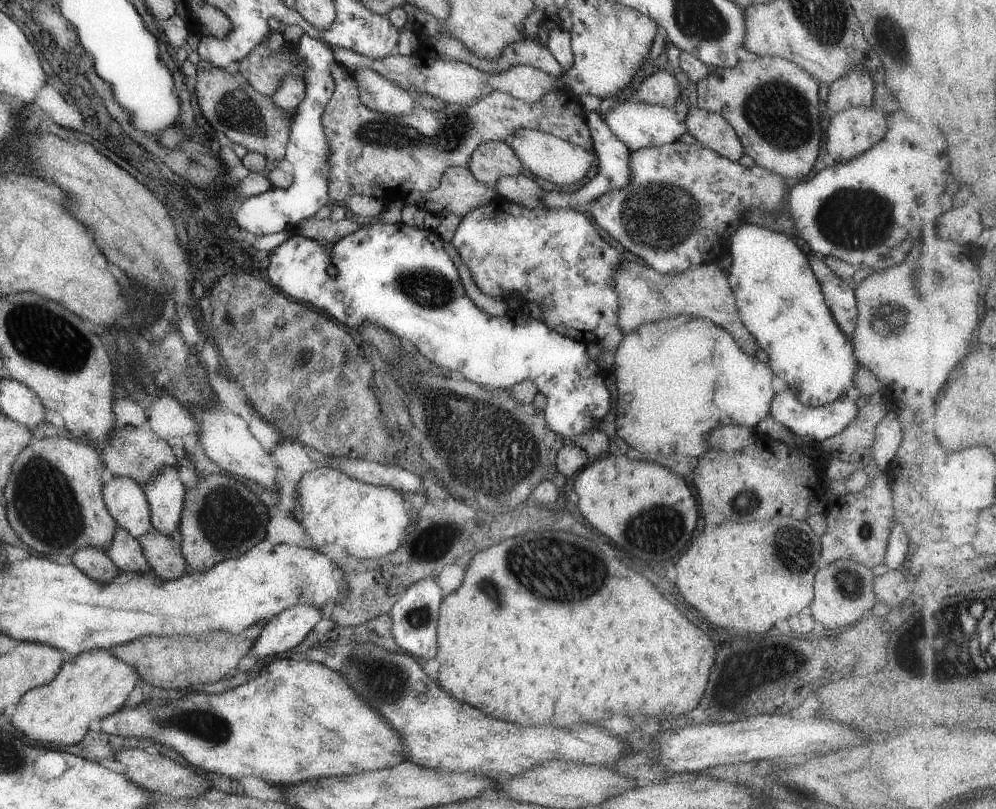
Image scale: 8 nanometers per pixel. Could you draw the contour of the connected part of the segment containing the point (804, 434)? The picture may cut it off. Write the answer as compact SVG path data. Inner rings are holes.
M787 386L779 393L775 393L770 402L770 415L773 420L796 434L801 439L803 446L812 447L816 447L822 440L841 432L843 427L847 426L852 418L855 418L857 411L855 403L845 393L840 394L831 402L812 407L803 404L796 397L794 390Z

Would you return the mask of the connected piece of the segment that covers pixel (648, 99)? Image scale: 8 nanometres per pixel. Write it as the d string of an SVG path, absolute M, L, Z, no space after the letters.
M659 69L639 83L627 98L657 106L671 106L680 97L679 84L675 77L671 69Z

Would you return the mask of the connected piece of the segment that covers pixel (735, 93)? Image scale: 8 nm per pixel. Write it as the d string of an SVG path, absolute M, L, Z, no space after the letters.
M773 55L756 56L754 60L739 61L731 68L719 69L715 68L710 70L709 74L702 78L699 82L695 83L695 106L707 112L720 114L729 125L732 126L733 132L739 139L744 154L753 159L755 167L770 170L777 173L783 178L805 178L807 173L811 170L817 152L819 152L819 142L821 142L821 135L823 131L819 126L819 102L817 101L817 84L818 82L802 67L797 66L794 62L788 61L783 57Z

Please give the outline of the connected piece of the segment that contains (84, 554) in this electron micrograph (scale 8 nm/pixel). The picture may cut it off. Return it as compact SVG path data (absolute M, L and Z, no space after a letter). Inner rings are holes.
M93 547L78 548L69 558L71 565L99 582L111 582L121 573L105 552Z

